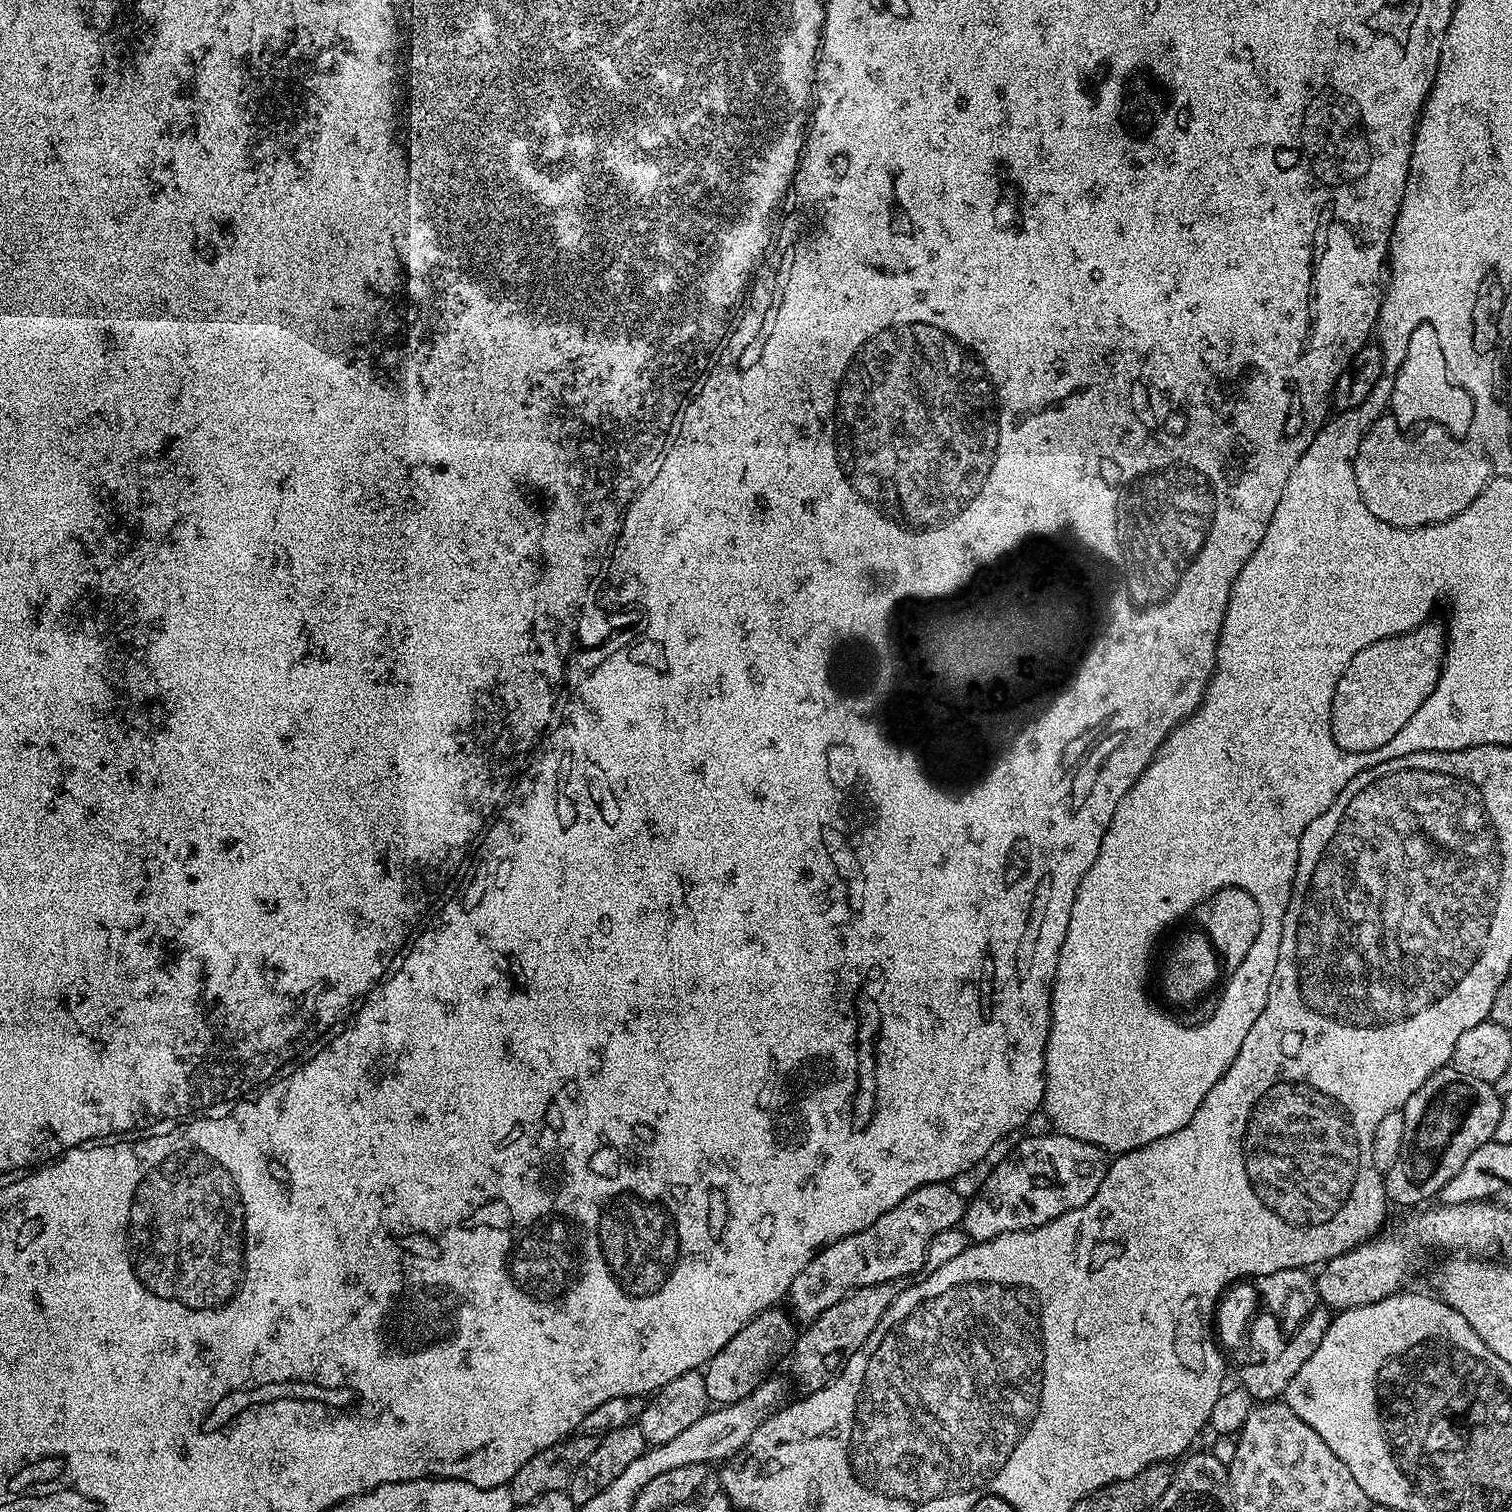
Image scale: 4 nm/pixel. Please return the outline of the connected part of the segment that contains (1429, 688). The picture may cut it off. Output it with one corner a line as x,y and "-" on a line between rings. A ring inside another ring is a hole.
1425,622
1412,632
1401,636
1387,636
1378,642
1368,644
1352,660
1362,660
1362,726
1337,726
1334,729
1336,745
1347,752
1369,752
1386,746
1410,722
1410,717
1422,706
1432,693
1437,691
1440,683
1440,671
1444,665
1446,632
1433,622

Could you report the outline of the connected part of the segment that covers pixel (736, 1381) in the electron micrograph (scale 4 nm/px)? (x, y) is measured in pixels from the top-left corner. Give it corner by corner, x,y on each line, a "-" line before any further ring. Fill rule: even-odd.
777,1306
757,1314
745,1328
734,1334
734,1338
730,1338
730,1342
726,1342
726,1346
722,1346
722,1350
718,1350
718,1354
714,1354
712,1360
708,1361
703,1373
706,1394
713,1405
733,1404
746,1398
763,1380
769,1379
771,1372
768,1371
779,1362
780,1356
787,1357
791,1353
798,1328
795,1328
797,1325
793,1317
785,1309
784,1313
782,1309
783,1307

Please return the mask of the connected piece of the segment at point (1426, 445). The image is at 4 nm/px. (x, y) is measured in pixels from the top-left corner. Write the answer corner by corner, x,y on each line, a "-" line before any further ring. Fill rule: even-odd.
1372,416
1372,424
1364,424
1364,432
1360,432
1360,440
1356,440
1356,452
1352,452
1352,460
1348,460
1348,464
1352,464
1352,484
1356,484
1356,496
1360,496
1364,512
1368,512
1376,524
1392,528
1392,532
1432,526
1454,516
1456,512
1476,502
1490,482
1486,456
1472,436
1446,430
1426,420
1404,424
1402,420

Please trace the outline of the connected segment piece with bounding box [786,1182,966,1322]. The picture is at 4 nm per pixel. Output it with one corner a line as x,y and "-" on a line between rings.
948,1182
923,1184
918,1190
906,1194
894,1210
882,1214
878,1222
866,1226
866,1230
858,1230
838,1242
825,1244
788,1287
786,1300
792,1303
791,1315
797,1321
811,1322
855,1288
874,1286
903,1276
915,1277
924,1267
933,1238
942,1234
942,1230
957,1227
964,1219
965,1197
960,1197
952,1187

